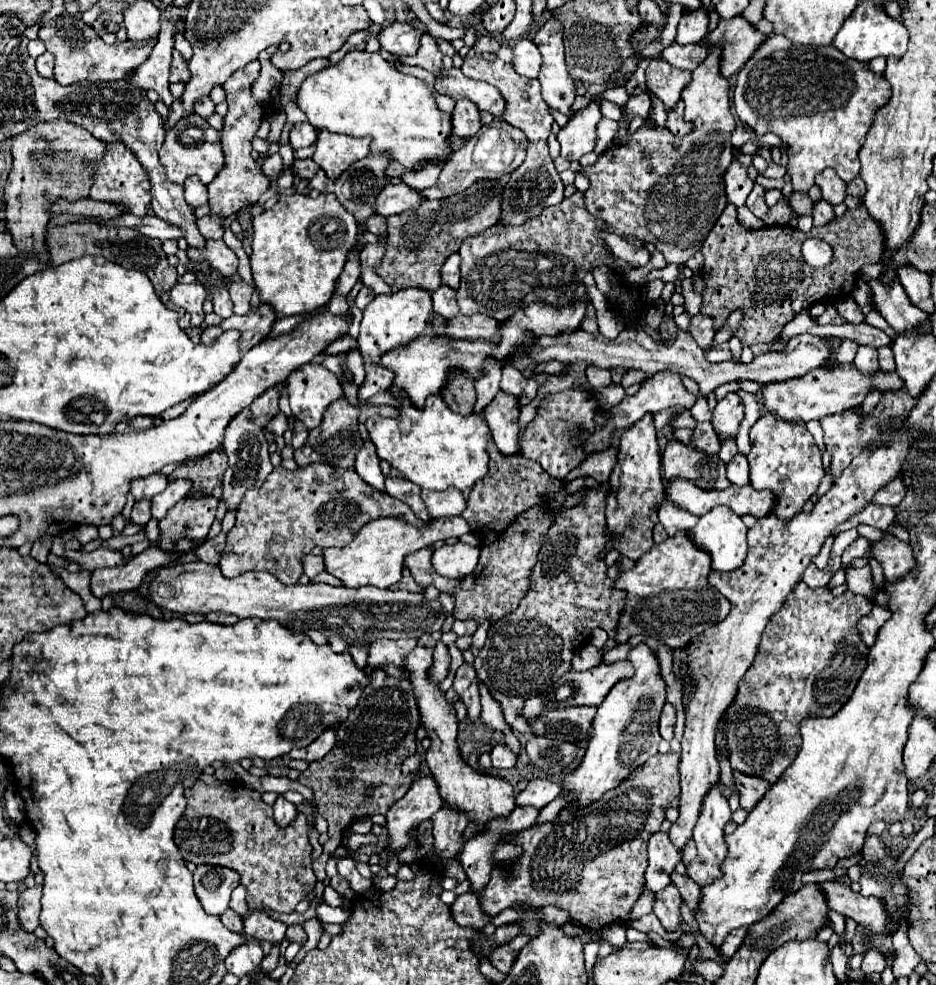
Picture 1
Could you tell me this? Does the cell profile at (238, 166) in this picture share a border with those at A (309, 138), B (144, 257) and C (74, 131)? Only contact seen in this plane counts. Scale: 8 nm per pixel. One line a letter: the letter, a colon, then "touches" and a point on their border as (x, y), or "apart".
A: apart
B: apart
C: apart

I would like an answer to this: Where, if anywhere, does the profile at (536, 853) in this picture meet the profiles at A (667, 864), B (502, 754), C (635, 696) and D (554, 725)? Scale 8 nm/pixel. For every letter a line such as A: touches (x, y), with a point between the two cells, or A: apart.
A: touches (647, 858)
B: apart
C: touches (615, 787)
D: apart

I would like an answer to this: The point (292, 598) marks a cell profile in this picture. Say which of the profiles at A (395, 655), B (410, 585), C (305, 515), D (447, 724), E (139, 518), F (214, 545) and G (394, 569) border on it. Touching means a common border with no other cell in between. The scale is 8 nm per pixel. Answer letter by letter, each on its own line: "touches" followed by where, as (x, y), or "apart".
A: touches (385, 638)
B: touches (409, 591)
C: touches (256, 570)
D: touches (424, 633)
E: apart
F: touches (207, 561)
G: touches (368, 585)

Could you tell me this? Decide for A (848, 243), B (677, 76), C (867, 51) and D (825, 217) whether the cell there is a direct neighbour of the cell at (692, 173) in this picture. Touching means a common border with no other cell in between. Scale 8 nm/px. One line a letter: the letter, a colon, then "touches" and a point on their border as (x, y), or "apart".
A: touches (712, 226)
B: touches (687, 85)
C: apart
D: apart

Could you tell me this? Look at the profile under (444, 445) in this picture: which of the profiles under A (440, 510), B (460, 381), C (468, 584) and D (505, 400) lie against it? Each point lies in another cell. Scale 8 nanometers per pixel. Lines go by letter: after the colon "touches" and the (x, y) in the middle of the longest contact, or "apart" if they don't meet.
A: touches (444, 489)
B: touches (451, 409)
C: touches (488, 470)
D: touches (489, 426)

